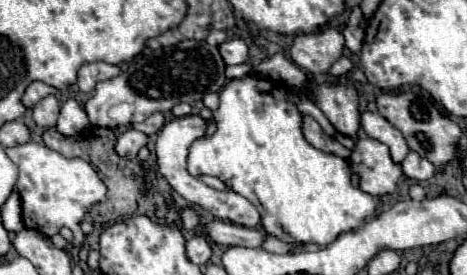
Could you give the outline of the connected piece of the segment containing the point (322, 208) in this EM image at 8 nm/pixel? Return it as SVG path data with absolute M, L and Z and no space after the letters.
M248 74L240 80L230 80L220 92L220 106L212 120L216 122L216 132L212 136L202 136L192 142L188 152L188 172L192 176L216 176L230 190L248 198L262 216L262 226L268 234L278 236L284 242L314 242L330 244L340 234L358 228L364 220L374 216L378 202L374 196L352 186L348 162L344 158L326 154L310 146L298 122L298 108L288 100L290 90L270 78Z

